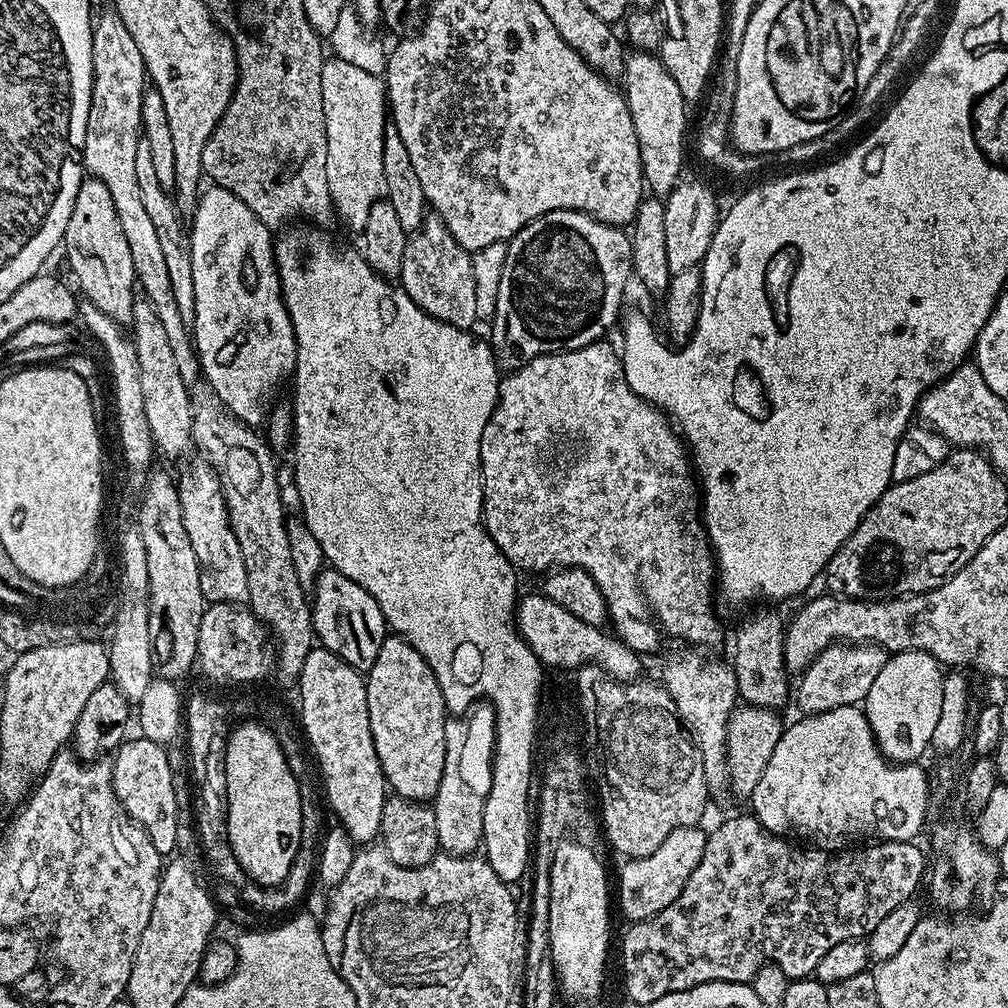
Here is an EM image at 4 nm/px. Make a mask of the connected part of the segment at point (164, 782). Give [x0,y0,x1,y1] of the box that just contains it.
[110,738,180,854]

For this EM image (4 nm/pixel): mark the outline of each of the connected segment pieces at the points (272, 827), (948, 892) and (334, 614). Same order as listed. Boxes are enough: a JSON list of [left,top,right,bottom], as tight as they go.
[[224,722,304,887],[926,819,1001,914],[310,566,386,674]]

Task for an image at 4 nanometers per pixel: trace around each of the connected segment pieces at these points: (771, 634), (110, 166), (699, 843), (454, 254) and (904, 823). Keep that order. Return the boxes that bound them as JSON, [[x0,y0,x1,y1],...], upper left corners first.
[[736,612,790,710],[82,10,201,382],[620,827,708,921],[398,214,478,330],[750,706,930,854]]

